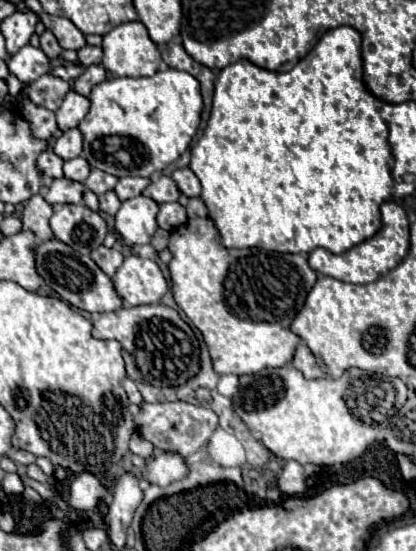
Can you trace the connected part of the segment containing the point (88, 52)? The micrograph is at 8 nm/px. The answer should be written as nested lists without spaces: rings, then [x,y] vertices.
[[[82,47],[78,49],[78,63],[82,67],[88,67],[88,65],[94,65],[94,63],[100,63],[102,61],[102,49],[100,47]]]

